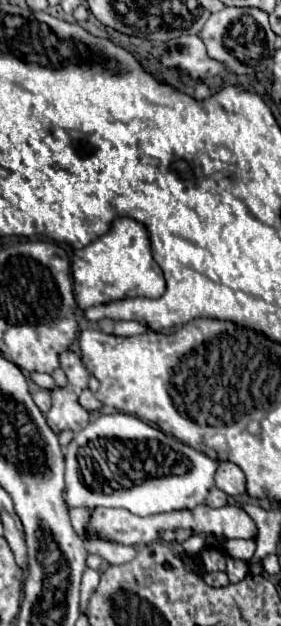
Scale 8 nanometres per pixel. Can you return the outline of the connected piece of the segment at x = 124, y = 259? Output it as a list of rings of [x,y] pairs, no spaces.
[[[126,216],[114,218],[104,236],[74,252],[72,276],[75,299],[82,310],[122,298],[160,298],[166,288],[164,274],[152,258],[146,226]]]

